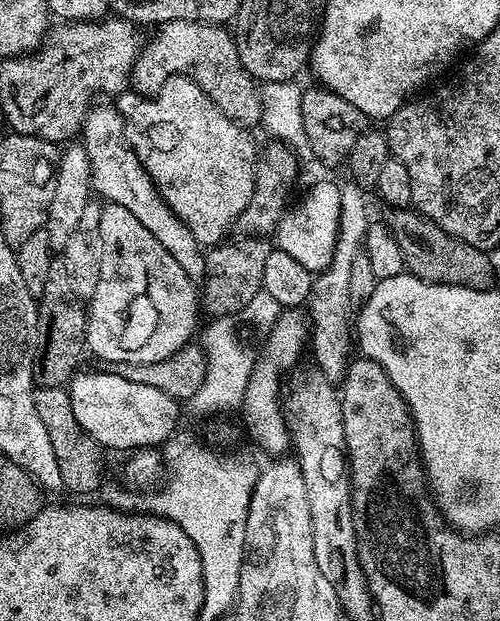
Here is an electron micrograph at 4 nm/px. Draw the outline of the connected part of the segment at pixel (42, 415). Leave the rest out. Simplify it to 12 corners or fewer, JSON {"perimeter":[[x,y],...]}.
{"perimeter":[[34,387],[62,482],[96,493],[106,449],[75,420],[64,387]]}

